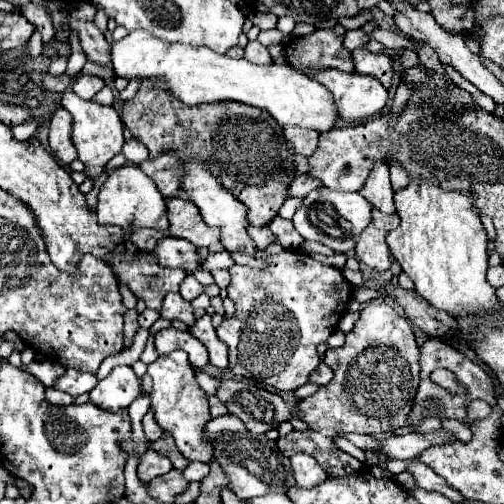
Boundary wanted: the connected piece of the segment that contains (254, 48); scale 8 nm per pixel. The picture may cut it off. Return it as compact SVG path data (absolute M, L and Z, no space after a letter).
M250 41L244 51L246 51L244 59L248 59L250 63L256 63L256 65L270 65L270 63L274 63L274 59L268 53L268 49L264 45L260 45L258 41Z

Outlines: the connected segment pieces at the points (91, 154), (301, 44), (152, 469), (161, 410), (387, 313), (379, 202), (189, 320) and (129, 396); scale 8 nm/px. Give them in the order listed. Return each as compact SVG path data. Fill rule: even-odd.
M66 91L62 95L62 107L72 115L72 143L78 151L78 159L84 163L84 173L90 179L98 179L106 167L106 163L122 151L124 145L124 125L114 111L114 107L100 105L96 101L84 101L74 91Z
M334 25L330 29L318 29L312 35L292 39L284 49L290 65L298 65L298 69L318 67L318 69L340 69L354 71L354 63L350 59L350 51L342 47L344 29Z
M148 449L148 451L142 455L140 463L138 463L138 477L140 477L140 481L148 483L148 481L152 481L152 479L158 477L158 475L168 473L170 469L172 469L172 463L170 463L168 457L156 453L154 449Z
M174 351L166 357L158 357L148 365L148 375L152 379L152 391L148 393L150 409L154 411L154 419L160 429L168 431L174 437L176 447L188 461L210 463L212 451L208 443L202 441L202 425L210 421L208 397L196 383L196 375L188 363L188 355L184 351Z
M374 301L370 305L366 305L360 311L360 319L356 321L354 329L346 335L346 343L340 349L328 349L324 355L324 363L334 371L334 379L328 385L322 385L312 397L300 399L298 403L298 411L300 411L300 419L304 423L308 423L308 427L312 431L292 431L286 437L280 437L278 449L284 457L292 457L296 453L308 453L314 459L318 459L318 463L322 465L322 469L328 475L350 475L354 471L362 469L362 463L354 457L350 457L348 453L340 451L334 443L332 437L342 435L342 433L386 433L386 431L394 431L398 427L406 425L406 415L410 413L410 403L414 399L414 391L418 389L418 345L414 339L414 333L410 329L410 321L406 317L402 317L392 305L388 303L380 303Z
M374 161L374 169L370 171L360 193L382 213L394 213L394 201L392 201L394 189L390 183L388 165L384 161Z
M168 293L164 297L162 309L160 309L160 317L162 319L168 319L168 321L176 321L176 319L178 321L184 321L188 327L192 327L196 323L192 305L188 301L184 301L180 297L180 293Z
M114 367L106 379L102 379L92 391L90 401L106 411L118 411L128 407L140 395L140 381L132 367Z

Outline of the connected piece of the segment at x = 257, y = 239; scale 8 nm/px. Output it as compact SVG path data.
M248 227L248 233L252 237L252 241L260 247L260 249L266 249L270 243L272 243L272 231L268 227Z

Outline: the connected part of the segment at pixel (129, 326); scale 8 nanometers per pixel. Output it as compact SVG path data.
M128 309L124 313L124 347L130 347L132 345L132 339L136 335L136 331L138 331L136 317L138 317L138 311L136 309Z

